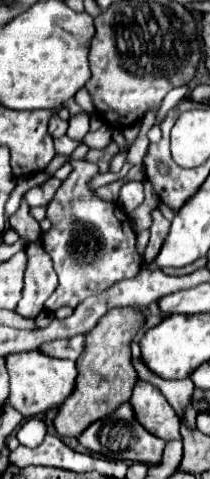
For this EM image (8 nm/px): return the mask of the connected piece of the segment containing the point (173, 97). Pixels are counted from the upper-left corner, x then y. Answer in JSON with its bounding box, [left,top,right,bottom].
[155,85,189,125]

